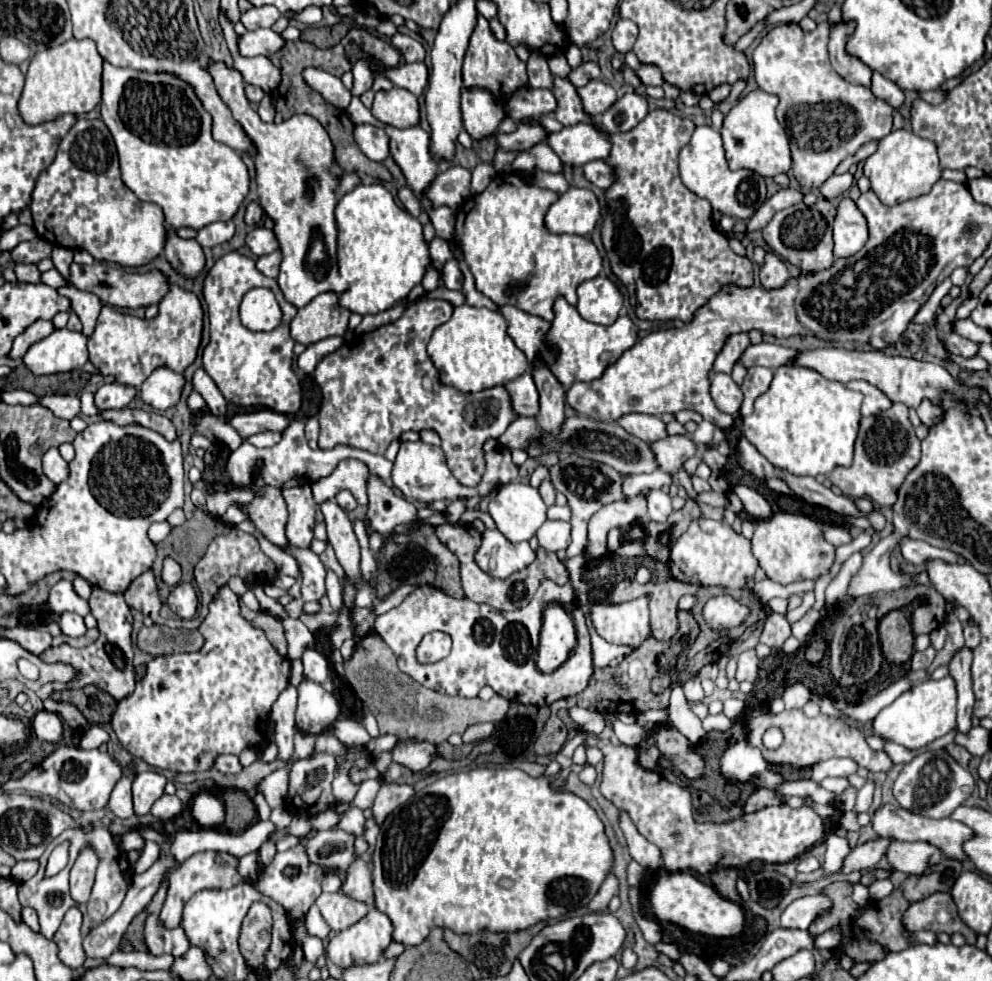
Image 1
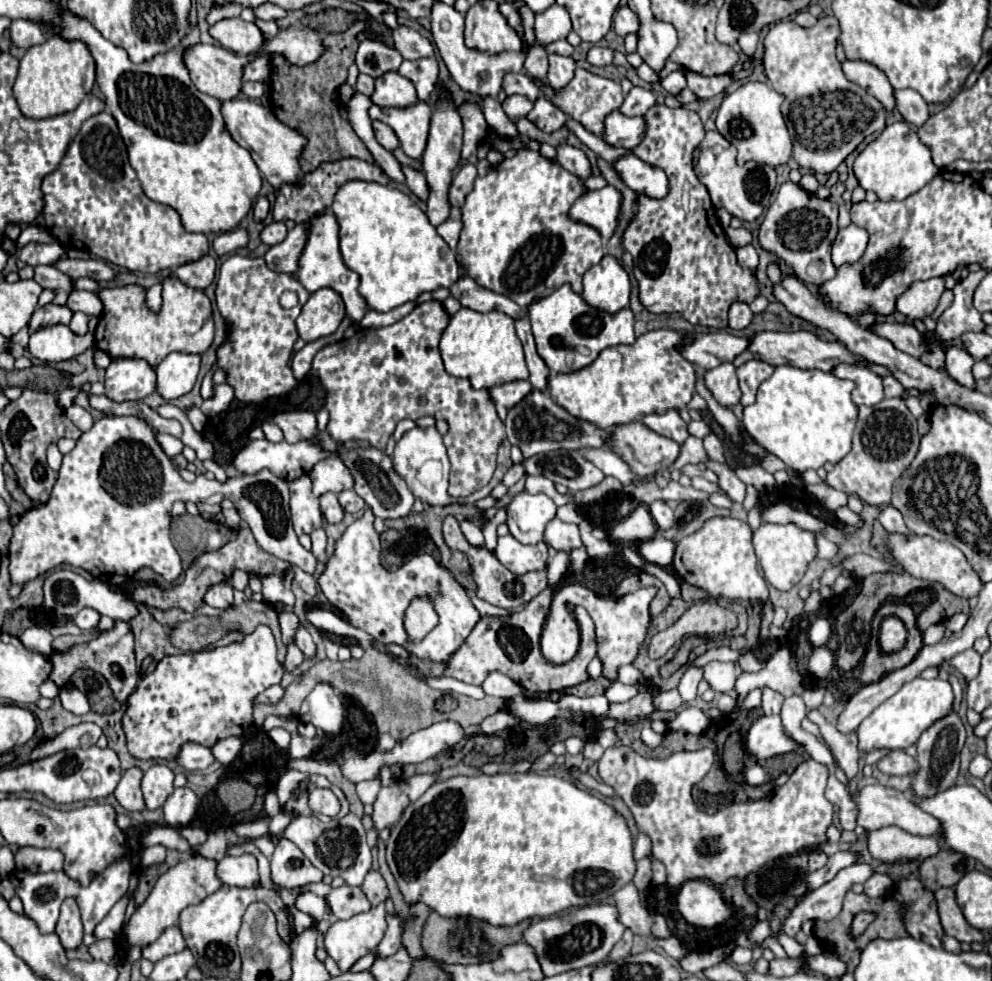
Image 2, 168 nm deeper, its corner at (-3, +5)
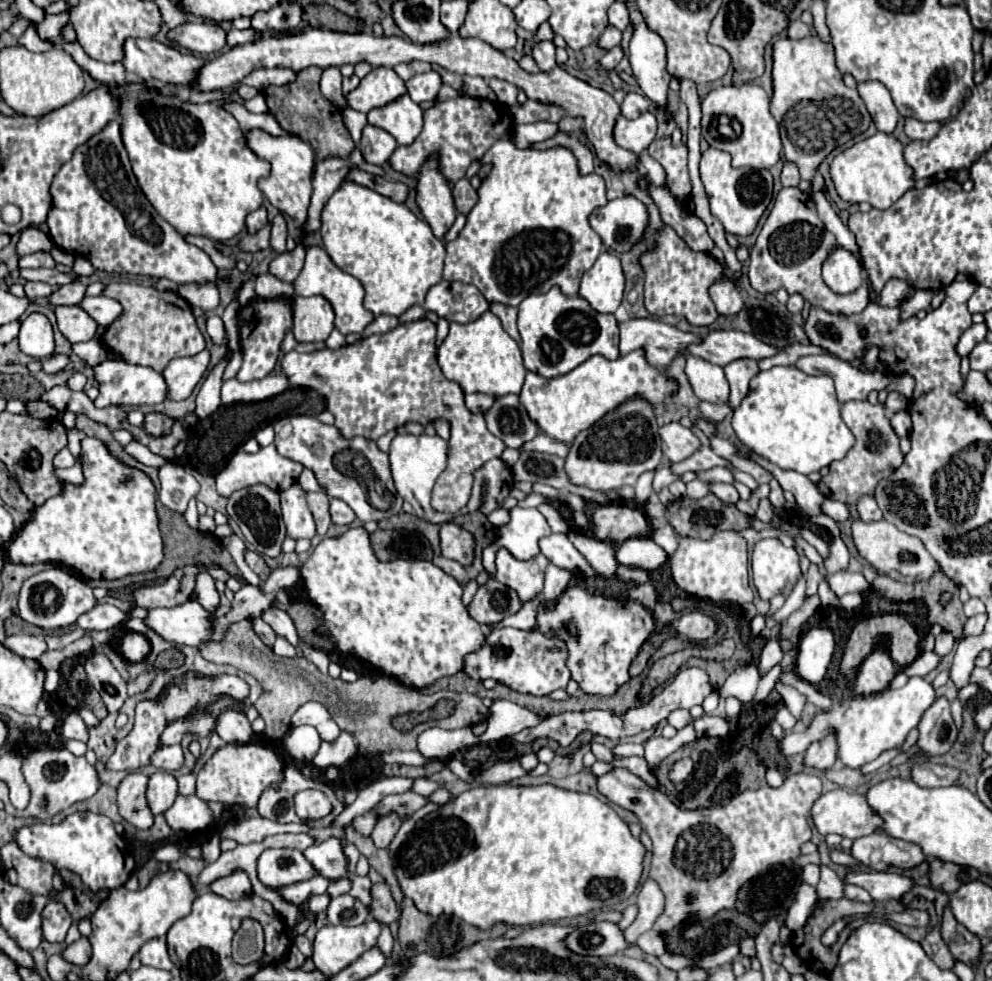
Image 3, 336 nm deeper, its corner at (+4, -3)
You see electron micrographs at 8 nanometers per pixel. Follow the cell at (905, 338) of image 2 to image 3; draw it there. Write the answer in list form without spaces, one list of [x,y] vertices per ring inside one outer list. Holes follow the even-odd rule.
[[[795,187],[781,189],[757,237],[757,243],[751,249],[749,283],[759,293],[775,293],[777,289],[785,289],[789,295],[799,293],[805,297],[805,301],[809,301],[811,305],[821,305],[829,313],[841,313],[841,315],[861,313],[869,303],[868,285],[862,285],[857,291],[848,295],[837,295],[821,279],[821,265],[835,249],[837,249],[835,237],[825,229],[825,225],[817,217],[811,195]]]

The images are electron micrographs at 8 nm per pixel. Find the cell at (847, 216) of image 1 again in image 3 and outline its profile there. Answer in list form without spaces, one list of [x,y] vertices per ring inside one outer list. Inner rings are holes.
[[[839,247],[823,263],[823,281],[831,291],[839,295],[847,295],[857,291],[865,283],[865,277],[857,259],[849,251]]]

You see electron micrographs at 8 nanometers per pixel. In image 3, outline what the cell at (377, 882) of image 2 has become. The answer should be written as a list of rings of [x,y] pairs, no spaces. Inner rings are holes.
[[[375,883],[373,889],[373,905],[371,905],[371,917],[375,917],[379,923],[393,923],[399,919],[399,909],[397,903],[391,895],[391,887],[387,883]]]

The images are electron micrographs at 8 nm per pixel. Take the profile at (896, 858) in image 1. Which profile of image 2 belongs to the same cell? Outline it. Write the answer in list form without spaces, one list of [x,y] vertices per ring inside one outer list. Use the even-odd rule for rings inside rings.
[[[898,827],[870,831],[868,849],[872,857],[884,863],[896,863],[896,861],[918,861],[920,863],[928,857],[934,857],[940,851],[934,837],[910,835]]]

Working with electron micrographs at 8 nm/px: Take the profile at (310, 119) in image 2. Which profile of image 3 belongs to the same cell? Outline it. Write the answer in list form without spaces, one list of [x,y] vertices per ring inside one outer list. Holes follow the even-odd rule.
[[[309,67],[299,73],[295,83],[283,85],[283,87],[269,85],[269,87],[265,87],[263,95],[267,99],[267,105],[273,113],[273,117],[281,123],[281,127],[297,133],[303,141],[307,141],[313,147],[317,161],[321,161],[325,157],[347,157],[355,149],[355,143],[353,143],[347,127],[343,125],[341,109],[335,107],[331,101],[327,101],[321,95],[319,77],[321,77],[321,69]]]

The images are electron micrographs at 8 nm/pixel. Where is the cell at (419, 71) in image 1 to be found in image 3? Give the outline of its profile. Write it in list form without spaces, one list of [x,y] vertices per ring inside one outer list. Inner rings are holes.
[[[435,71],[429,73],[421,73],[411,77],[407,83],[407,93],[411,95],[411,99],[415,103],[423,103],[423,101],[433,101],[439,93],[441,87],[441,77]]]

